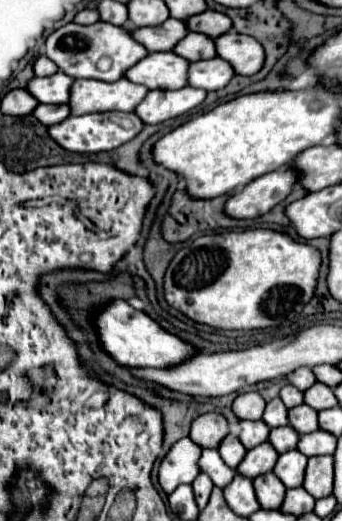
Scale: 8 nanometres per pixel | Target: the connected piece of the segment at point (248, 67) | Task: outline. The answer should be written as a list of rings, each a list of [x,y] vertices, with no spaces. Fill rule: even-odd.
[[[226,32],[216,38],[218,44],[218,56],[228,60],[236,74],[256,74],[262,70],[266,54],[262,44],[248,36],[248,34],[238,34],[238,32]]]

